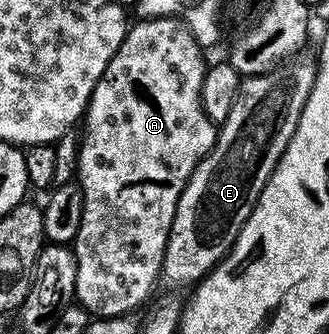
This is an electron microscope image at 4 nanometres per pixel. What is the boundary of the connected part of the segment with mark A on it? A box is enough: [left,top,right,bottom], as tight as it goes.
[72,16,218,318]

